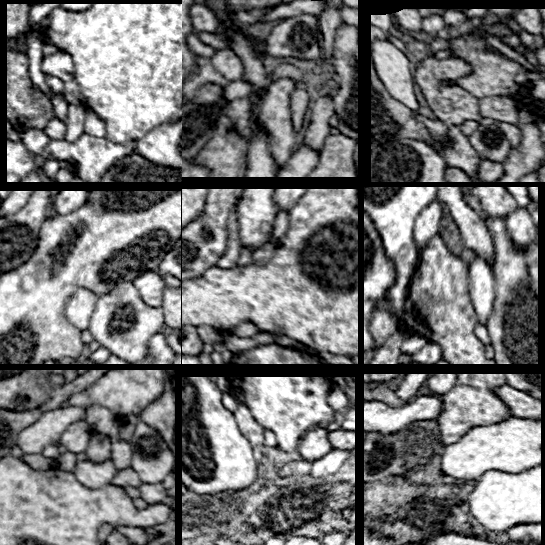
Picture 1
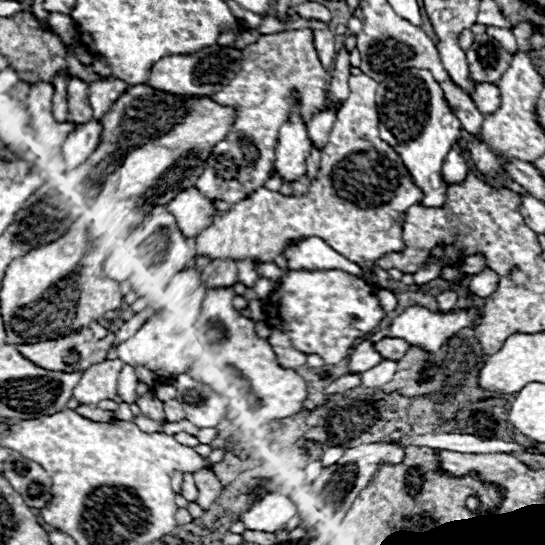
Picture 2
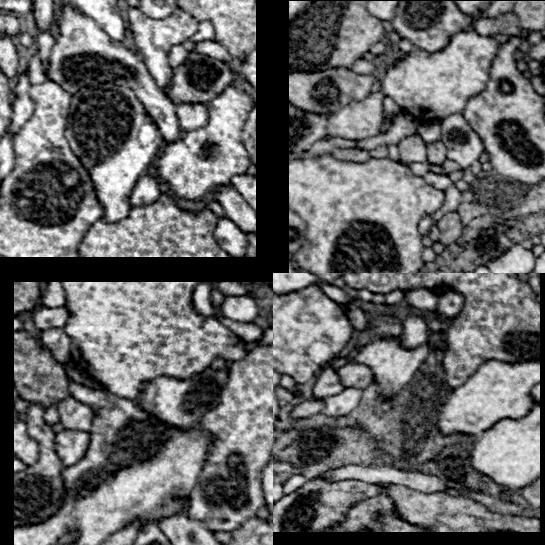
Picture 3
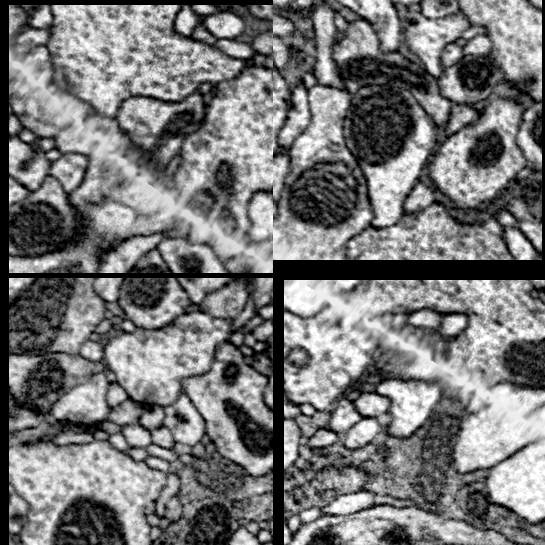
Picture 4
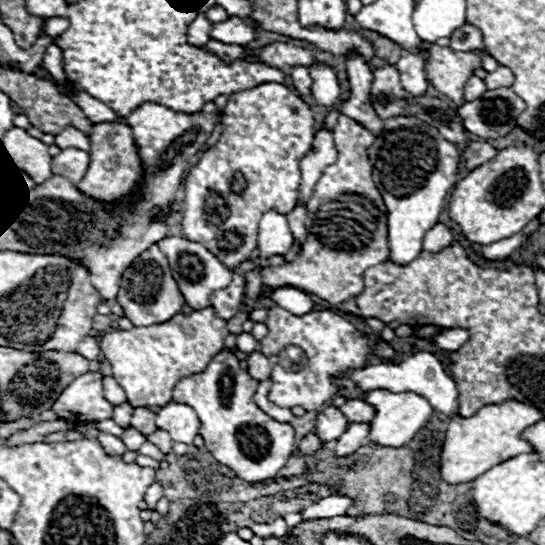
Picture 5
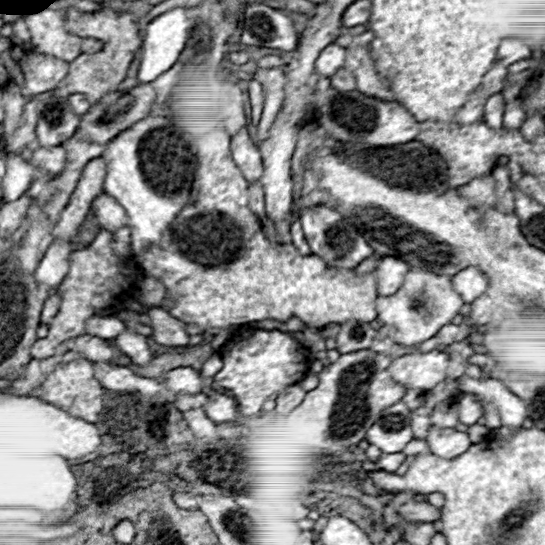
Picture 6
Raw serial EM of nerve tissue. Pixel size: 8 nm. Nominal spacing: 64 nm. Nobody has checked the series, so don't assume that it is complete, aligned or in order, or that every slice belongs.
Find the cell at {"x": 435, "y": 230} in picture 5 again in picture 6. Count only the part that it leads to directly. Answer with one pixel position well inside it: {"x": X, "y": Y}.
{"x": 107, "y": 211}

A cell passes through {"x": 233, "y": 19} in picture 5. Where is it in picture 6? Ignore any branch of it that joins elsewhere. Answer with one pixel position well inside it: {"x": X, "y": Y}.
{"x": 330, "y": 61}

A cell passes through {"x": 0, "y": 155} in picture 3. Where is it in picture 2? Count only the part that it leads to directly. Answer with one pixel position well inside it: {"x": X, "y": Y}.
{"x": 319, "y": 130}

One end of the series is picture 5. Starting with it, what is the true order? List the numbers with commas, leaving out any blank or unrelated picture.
5, 4, 3, 2, 1, 6

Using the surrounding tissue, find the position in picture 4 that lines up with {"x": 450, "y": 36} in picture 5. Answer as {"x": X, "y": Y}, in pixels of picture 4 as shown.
{"x": 419, "y": 3}

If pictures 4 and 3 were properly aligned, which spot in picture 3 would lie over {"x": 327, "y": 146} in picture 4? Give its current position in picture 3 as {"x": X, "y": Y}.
{"x": 47, "y": 147}

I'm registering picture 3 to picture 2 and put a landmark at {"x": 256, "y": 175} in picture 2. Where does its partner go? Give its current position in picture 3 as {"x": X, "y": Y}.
{"x": 247, "y": 502}

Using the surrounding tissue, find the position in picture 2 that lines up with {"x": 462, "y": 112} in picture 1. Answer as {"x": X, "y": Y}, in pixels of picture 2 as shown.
{"x": 463, "y": 20}

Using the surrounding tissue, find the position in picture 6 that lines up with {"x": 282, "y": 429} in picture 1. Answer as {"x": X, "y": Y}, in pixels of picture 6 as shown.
{"x": 258, "y": 399}

